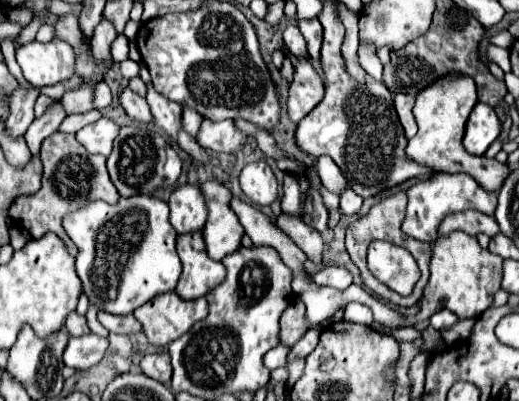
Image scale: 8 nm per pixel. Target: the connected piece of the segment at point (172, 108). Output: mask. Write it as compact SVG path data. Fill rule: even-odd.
M148 87L146 99L154 115L154 125L160 127L172 141L176 141L182 127L182 109L176 103L170 103L164 95L158 95L154 87Z

